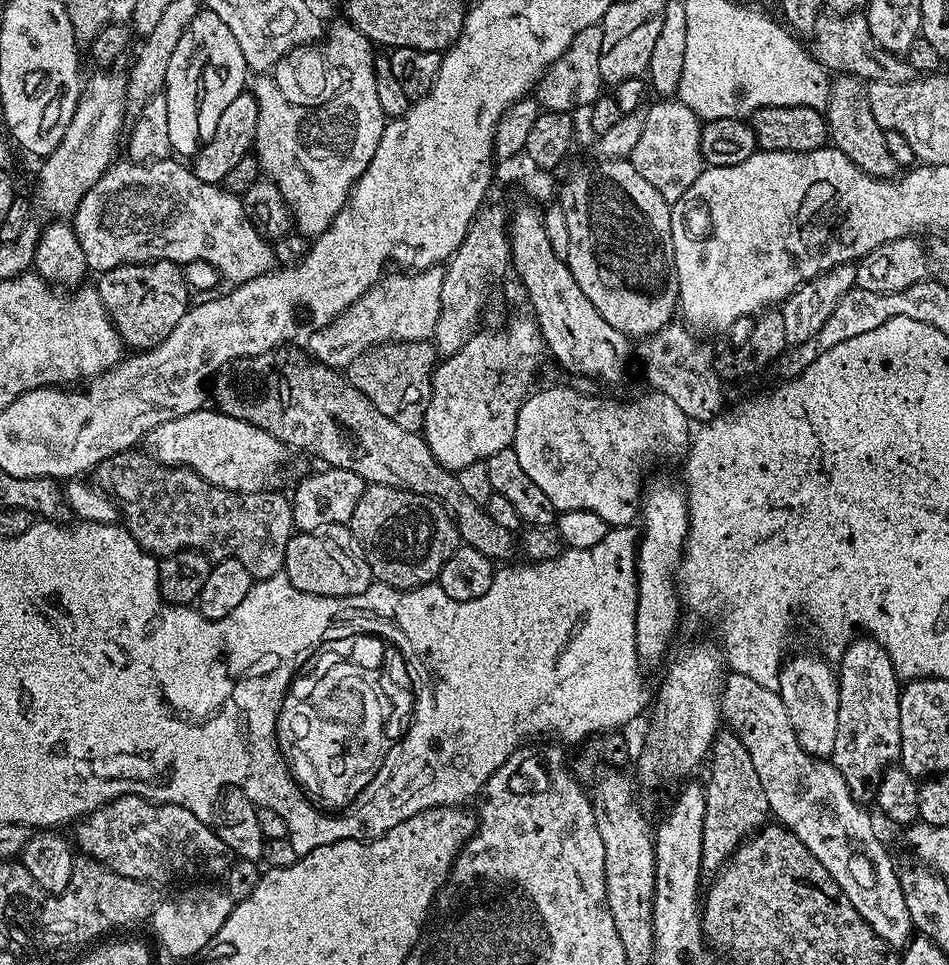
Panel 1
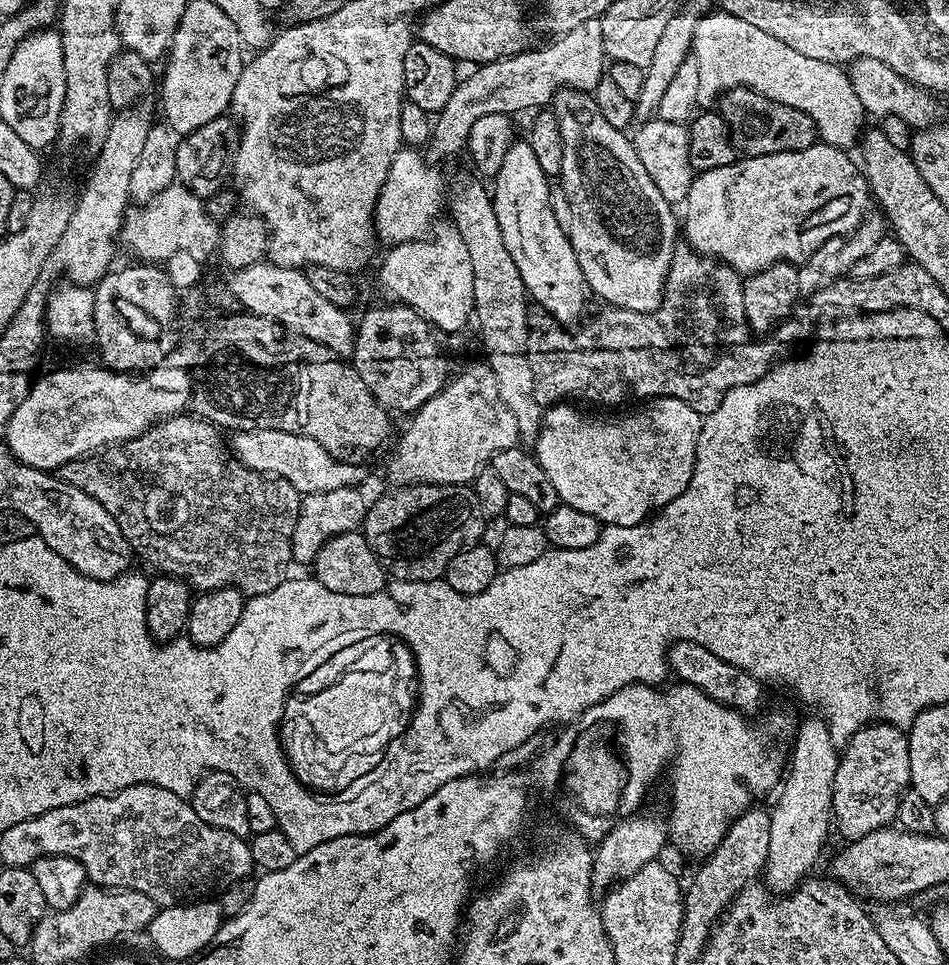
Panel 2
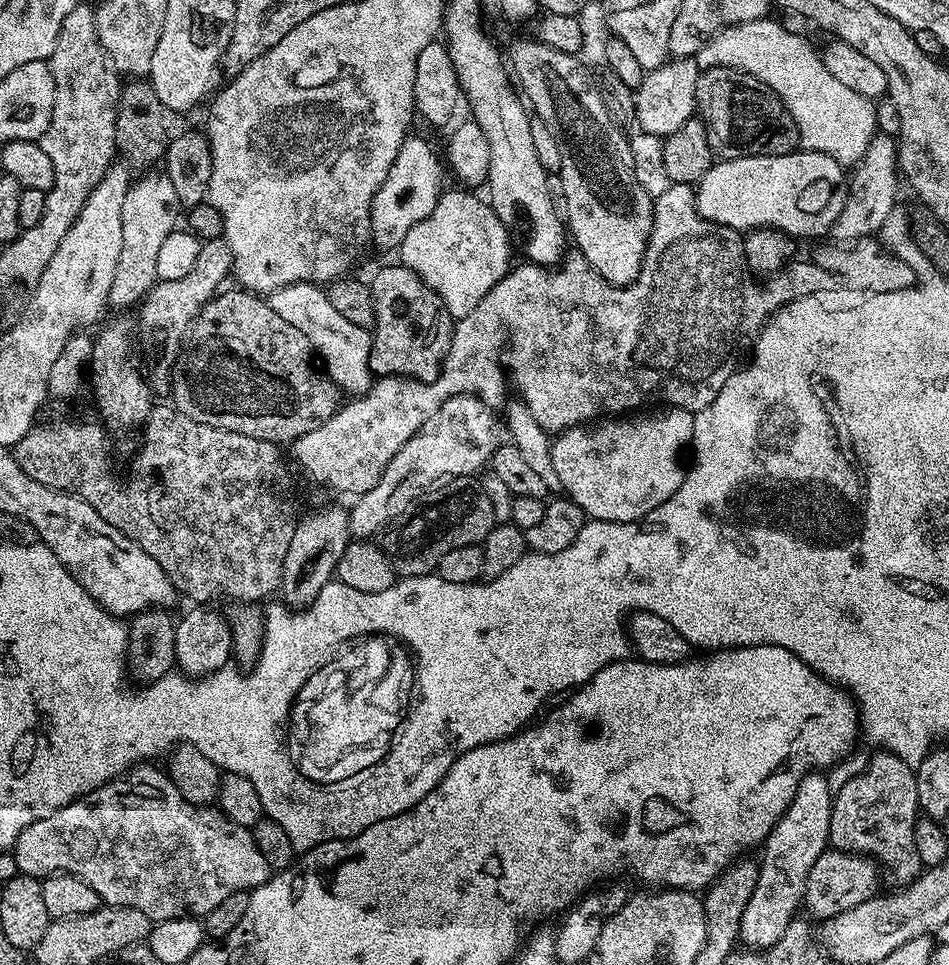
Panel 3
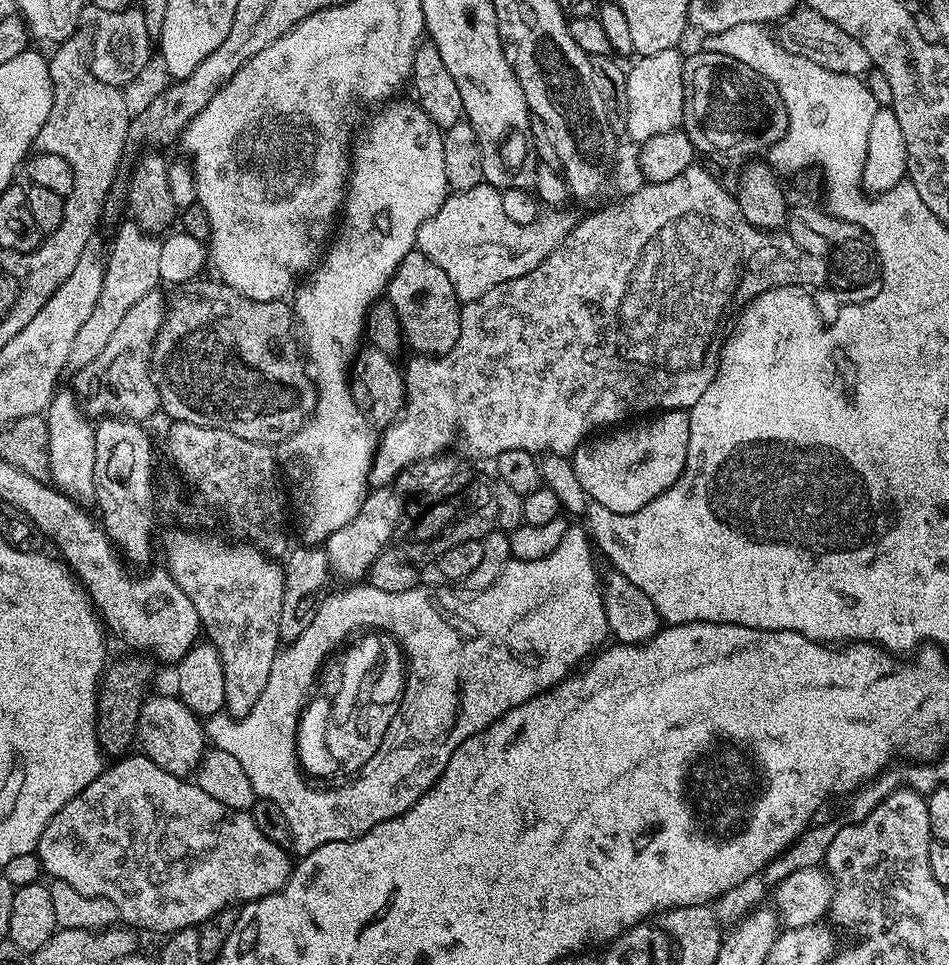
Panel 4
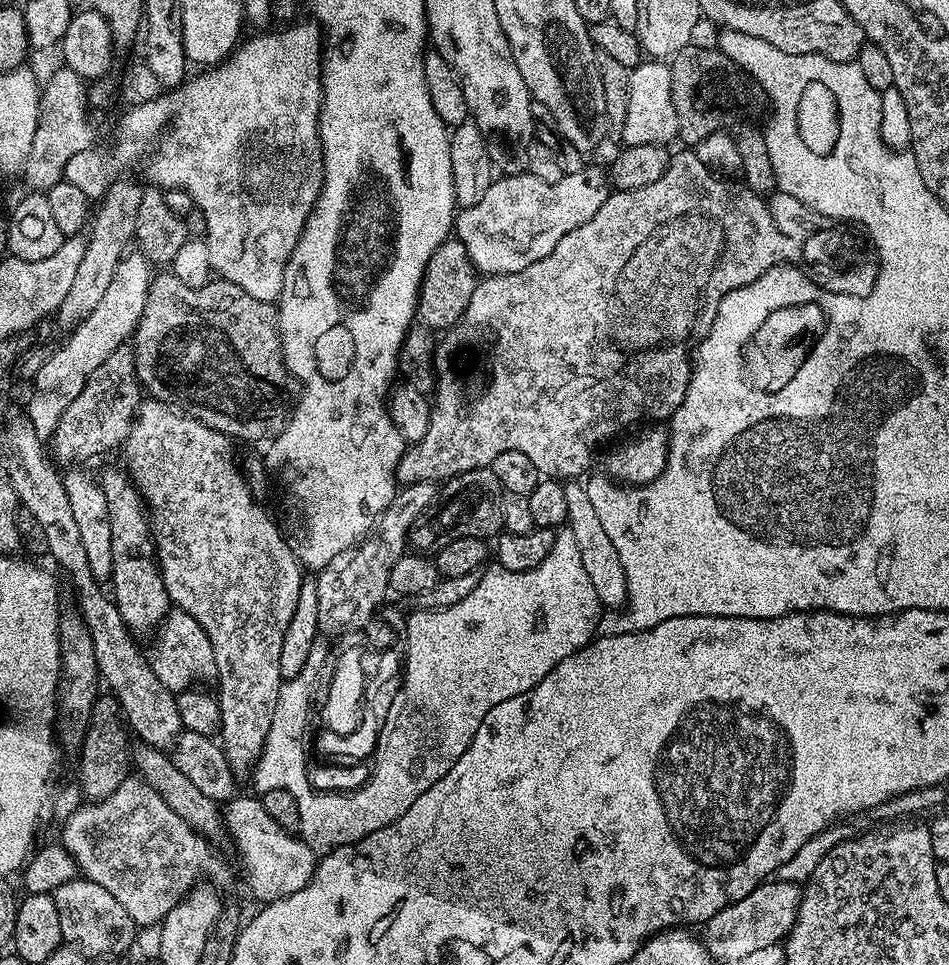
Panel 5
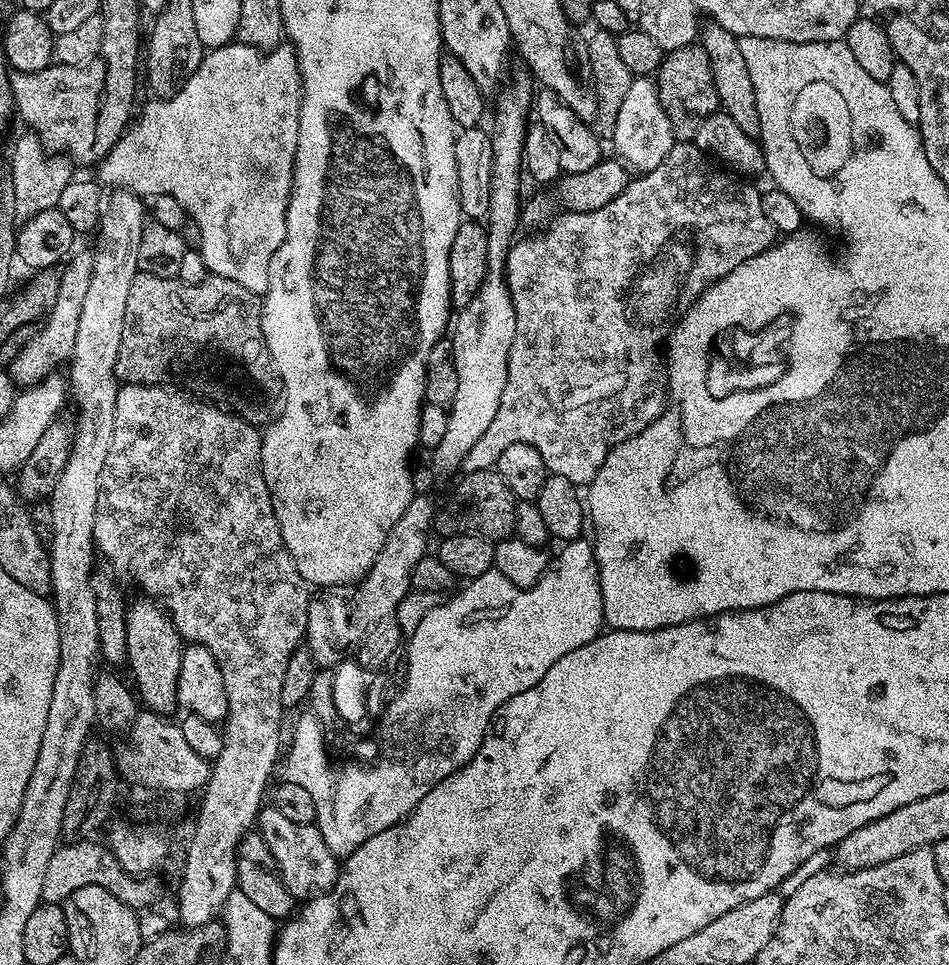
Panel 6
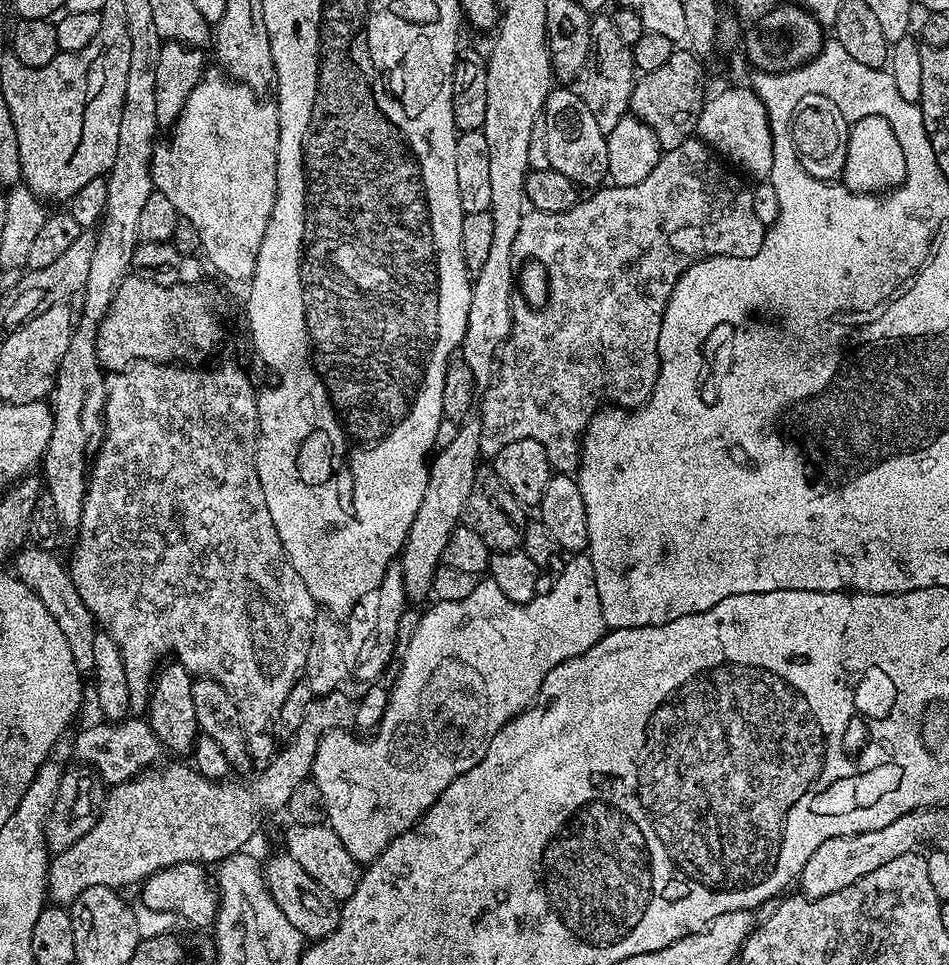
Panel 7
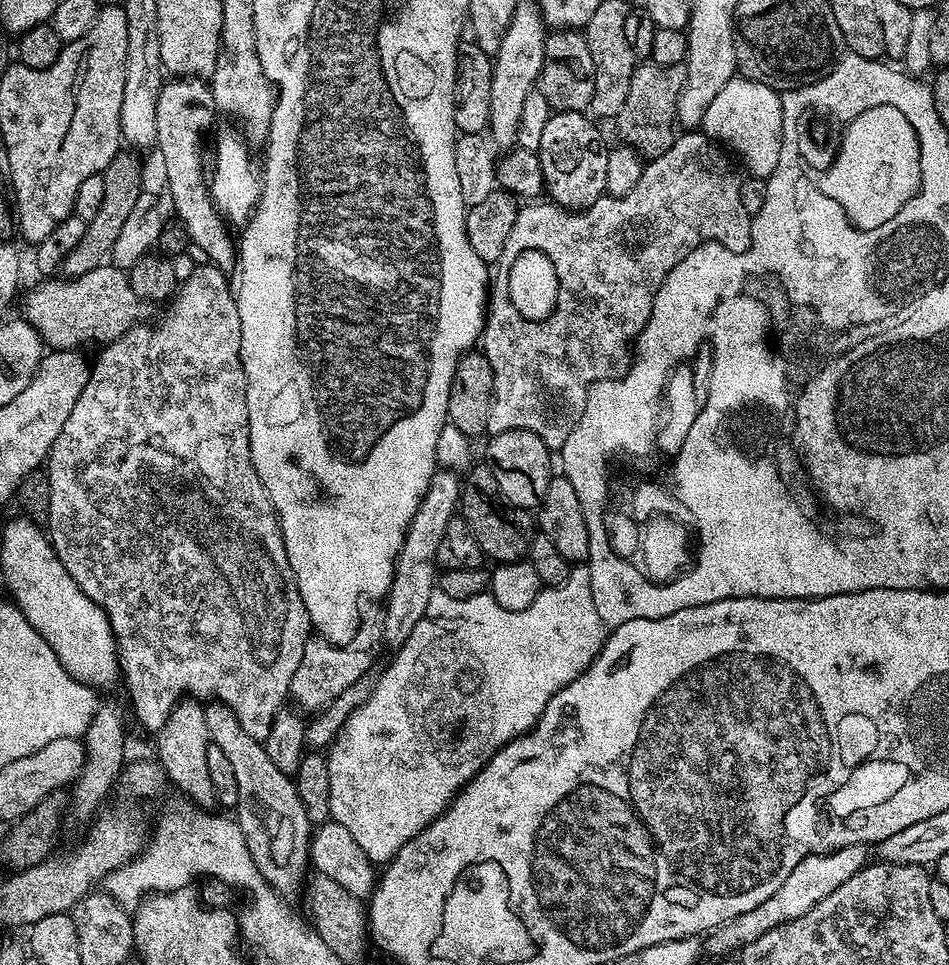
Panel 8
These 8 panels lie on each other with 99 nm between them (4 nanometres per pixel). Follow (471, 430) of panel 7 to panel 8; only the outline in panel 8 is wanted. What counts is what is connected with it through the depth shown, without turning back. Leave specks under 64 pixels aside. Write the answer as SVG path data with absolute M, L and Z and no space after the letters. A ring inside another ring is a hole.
M447 470L435 472L407 532L404 533L404 541L392 575L392 585L386 597L388 609L384 612L384 644L389 650L401 648L406 638L414 634L414 626L418 626L418 622L424 619L426 602L430 602L430 594L437 591L438 542L442 542L446 526L450 526L450 522L457 515L461 487L461 481L455 473Z

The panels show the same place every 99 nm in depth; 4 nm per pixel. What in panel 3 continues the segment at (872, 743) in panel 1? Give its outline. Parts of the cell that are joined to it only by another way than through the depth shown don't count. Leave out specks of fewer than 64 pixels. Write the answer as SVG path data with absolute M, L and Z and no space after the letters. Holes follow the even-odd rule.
M883 750L877 753L877 756L857 776L850 777L835 793L828 838L833 849L863 854L875 860L877 865L884 867L885 864L889 874L897 880L897 885L907 886L922 872L914 842L914 826L921 815L916 789L916 773L913 765L902 762L902 758L898 758L894 753Z

